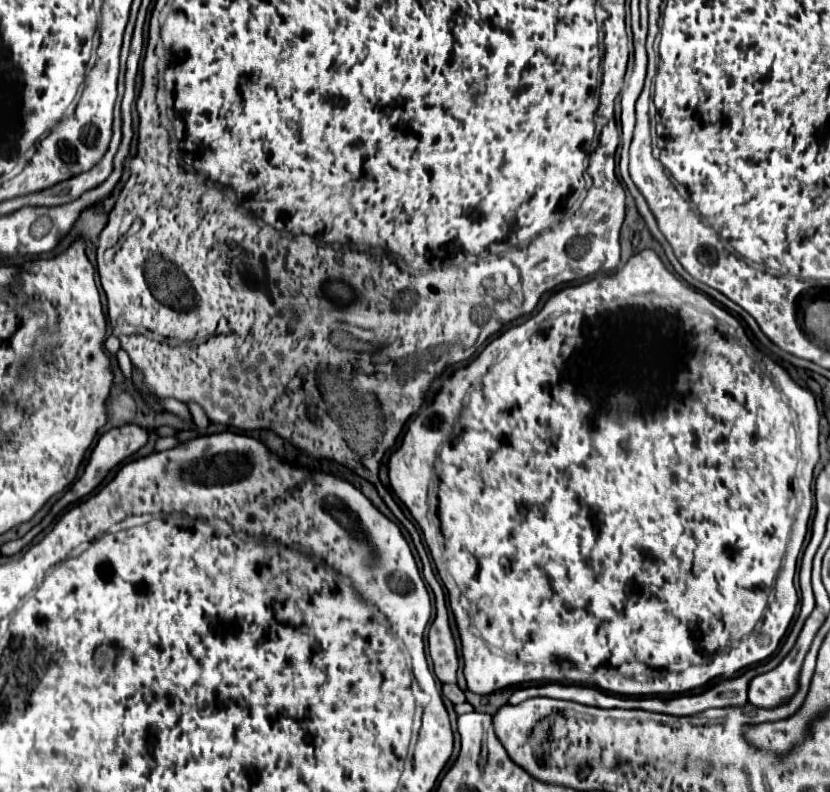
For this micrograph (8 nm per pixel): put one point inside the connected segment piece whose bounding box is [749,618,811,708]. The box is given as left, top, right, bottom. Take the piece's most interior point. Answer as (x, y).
(773, 688)

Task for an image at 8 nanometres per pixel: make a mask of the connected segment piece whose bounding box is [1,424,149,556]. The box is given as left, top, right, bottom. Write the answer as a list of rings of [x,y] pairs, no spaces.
[[[125,424],[125,426],[119,426],[119,428],[111,428],[109,432],[105,432],[101,438],[99,438],[99,442],[97,442],[97,446],[93,448],[93,452],[91,452],[91,458],[89,458],[89,464],[85,466],[85,472],[83,472],[83,476],[63,494],[63,498],[59,500],[59,502],[55,502],[53,504],[53,508],[51,508],[51,512],[43,518],[43,522],[41,524],[37,524],[35,528],[31,528],[23,538],[19,538],[19,540],[11,540],[11,542],[7,542],[7,544],[3,544],[1,546],[1,550],[3,550],[3,556],[13,556],[13,554],[17,554],[17,552],[21,552],[37,534],[44,531],[47,527],[49,527],[58,514],[64,508],[67,508],[69,504],[73,504],[73,502],[77,502],[77,500],[81,500],[81,498],[85,498],[87,494],[91,494],[101,482],[103,482],[103,478],[107,476],[107,472],[111,470],[111,468],[115,468],[117,464],[121,464],[125,458],[129,458],[131,454],[135,454],[139,448],[143,448],[145,444],[147,444],[147,440],[149,440],[149,432],[145,430],[145,428],[141,428],[141,426],[137,426],[137,424]]]

